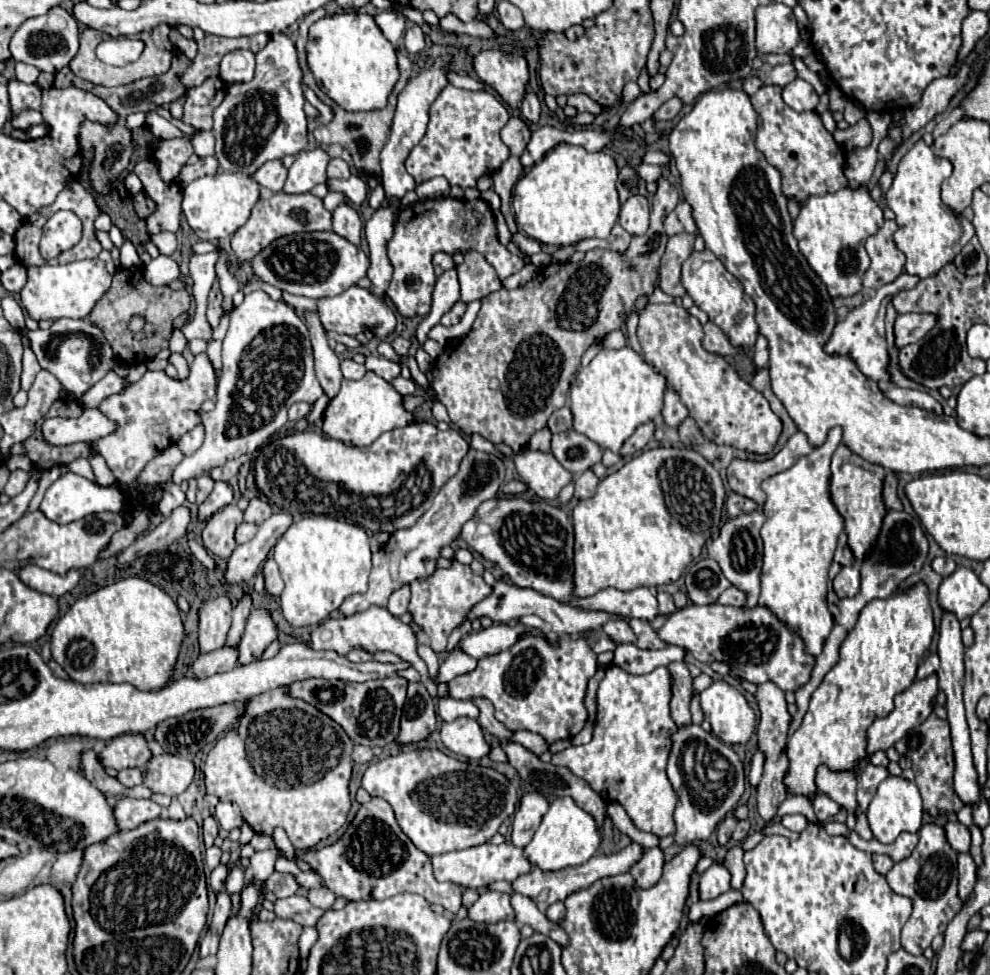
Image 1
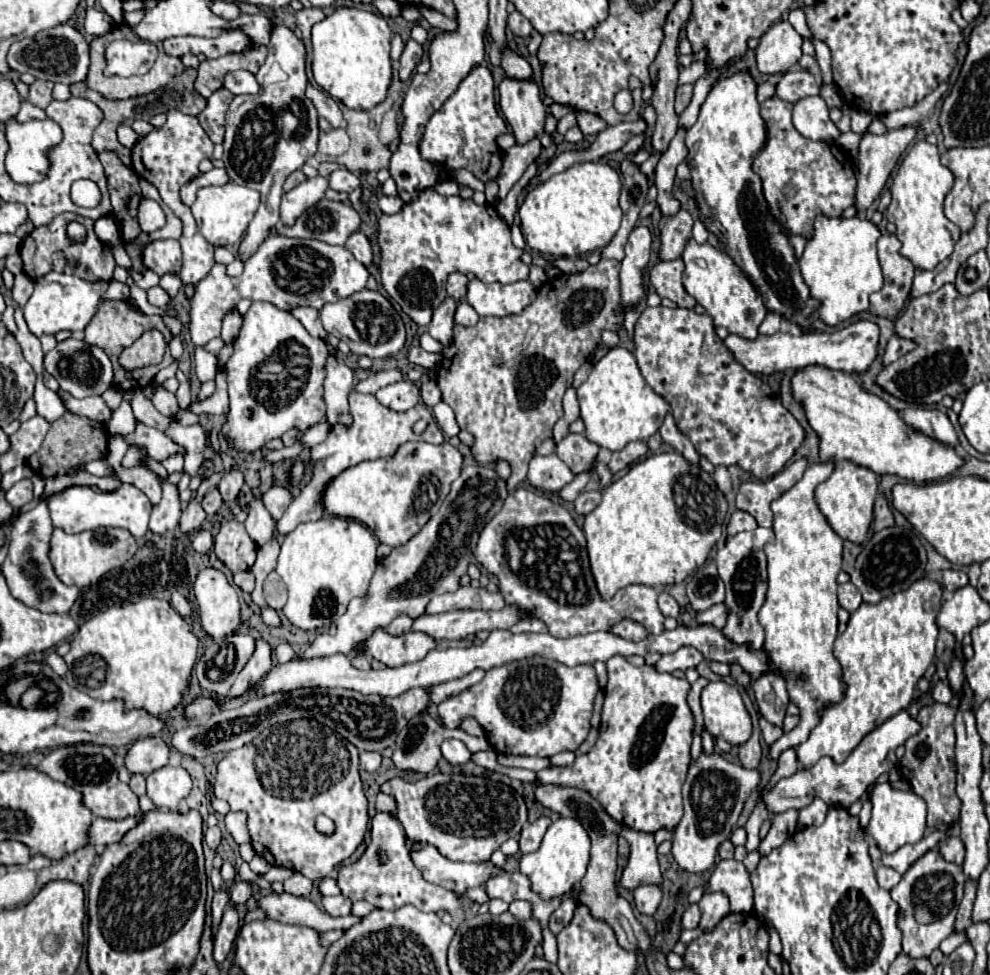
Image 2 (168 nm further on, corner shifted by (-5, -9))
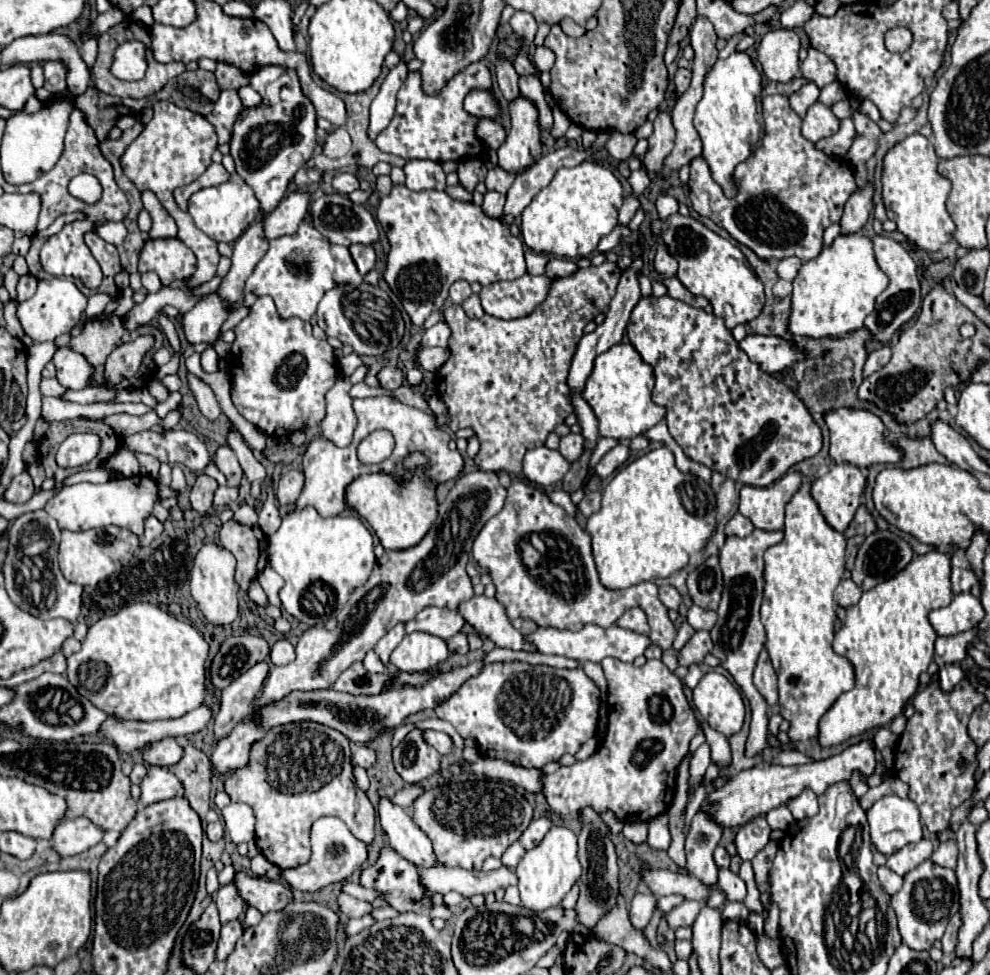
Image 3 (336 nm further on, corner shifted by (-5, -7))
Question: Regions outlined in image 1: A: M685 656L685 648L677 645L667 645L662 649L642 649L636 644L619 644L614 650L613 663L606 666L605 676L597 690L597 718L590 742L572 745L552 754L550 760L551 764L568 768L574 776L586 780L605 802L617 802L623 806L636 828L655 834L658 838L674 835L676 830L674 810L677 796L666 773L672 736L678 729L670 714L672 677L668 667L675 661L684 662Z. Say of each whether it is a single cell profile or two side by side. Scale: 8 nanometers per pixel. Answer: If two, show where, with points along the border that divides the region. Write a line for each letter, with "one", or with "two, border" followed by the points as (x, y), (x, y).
A: two, border (612, 663), (634, 674), (646, 673), (660, 665), (667, 667)

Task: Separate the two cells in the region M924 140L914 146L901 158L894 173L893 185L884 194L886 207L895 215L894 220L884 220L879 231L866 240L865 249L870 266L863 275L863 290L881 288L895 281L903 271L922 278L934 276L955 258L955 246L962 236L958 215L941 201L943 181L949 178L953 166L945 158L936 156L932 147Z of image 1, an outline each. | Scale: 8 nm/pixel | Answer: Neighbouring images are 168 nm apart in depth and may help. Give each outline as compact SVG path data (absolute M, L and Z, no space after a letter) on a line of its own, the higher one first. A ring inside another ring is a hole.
M917 140L901 158L893 185L884 194L886 207L893 211L898 227L893 241L906 257L904 271L921 279L934 276L946 264L952 263L957 253L956 243L962 236L958 215L945 206L940 196L943 181L951 176L953 166L949 160L936 156L932 147L923 141Z
M884 220L879 231L866 240L865 249L870 258L870 266L863 275L863 290L881 288L895 281L904 271L906 257L893 241L898 230L895 220Z

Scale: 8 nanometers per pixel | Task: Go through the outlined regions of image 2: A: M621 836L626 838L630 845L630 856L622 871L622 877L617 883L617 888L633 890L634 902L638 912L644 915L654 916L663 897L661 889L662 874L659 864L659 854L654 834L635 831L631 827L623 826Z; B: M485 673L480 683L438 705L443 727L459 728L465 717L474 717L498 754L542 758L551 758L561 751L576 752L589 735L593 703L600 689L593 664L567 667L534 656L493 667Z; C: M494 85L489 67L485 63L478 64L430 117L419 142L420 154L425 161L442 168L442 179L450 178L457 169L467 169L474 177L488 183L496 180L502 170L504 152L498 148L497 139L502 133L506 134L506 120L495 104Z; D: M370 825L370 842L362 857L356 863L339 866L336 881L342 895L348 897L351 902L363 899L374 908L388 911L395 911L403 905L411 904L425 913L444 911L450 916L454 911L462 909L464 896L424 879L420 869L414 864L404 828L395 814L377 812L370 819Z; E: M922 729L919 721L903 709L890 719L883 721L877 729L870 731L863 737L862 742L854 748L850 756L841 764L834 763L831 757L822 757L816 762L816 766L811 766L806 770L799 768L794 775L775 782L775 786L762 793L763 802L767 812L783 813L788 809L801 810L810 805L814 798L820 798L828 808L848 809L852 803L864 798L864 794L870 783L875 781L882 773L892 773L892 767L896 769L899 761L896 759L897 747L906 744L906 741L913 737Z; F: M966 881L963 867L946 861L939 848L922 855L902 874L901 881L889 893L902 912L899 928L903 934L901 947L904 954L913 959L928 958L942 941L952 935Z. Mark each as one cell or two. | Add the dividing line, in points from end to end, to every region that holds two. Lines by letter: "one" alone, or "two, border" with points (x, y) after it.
A: two, border (660, 884), (644, 883), (633, 890)
B: one
C: one
D: one
E: one
F: one

